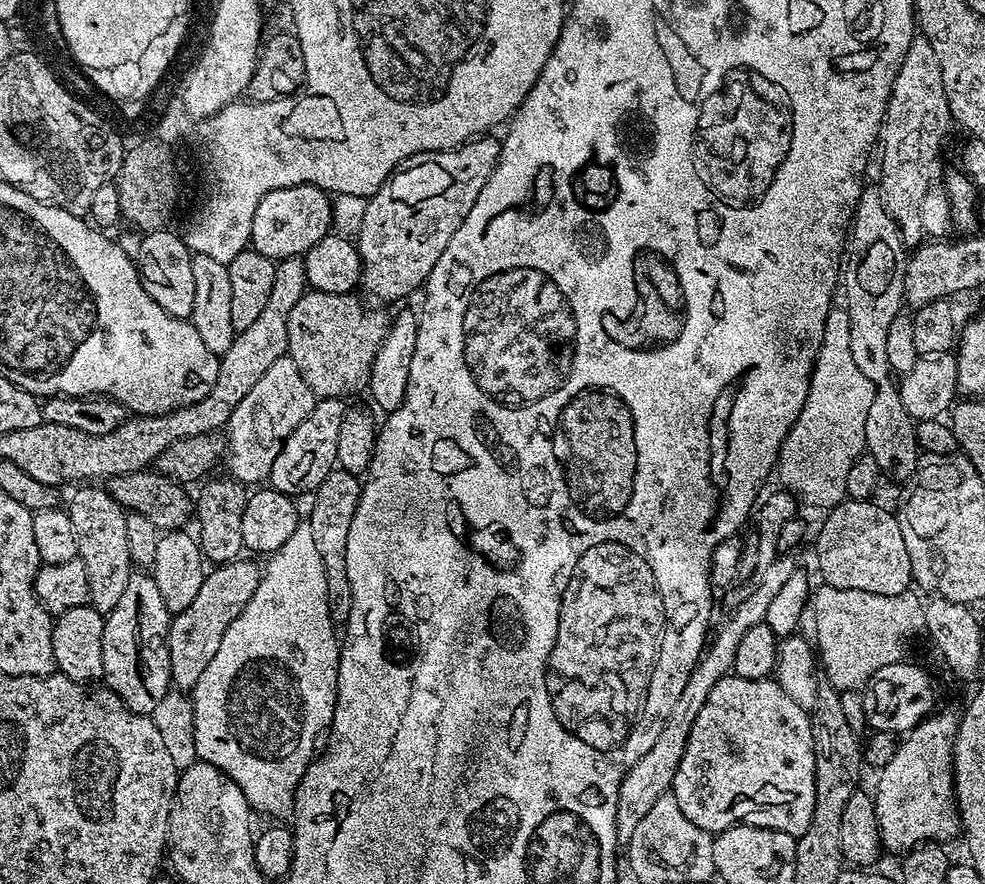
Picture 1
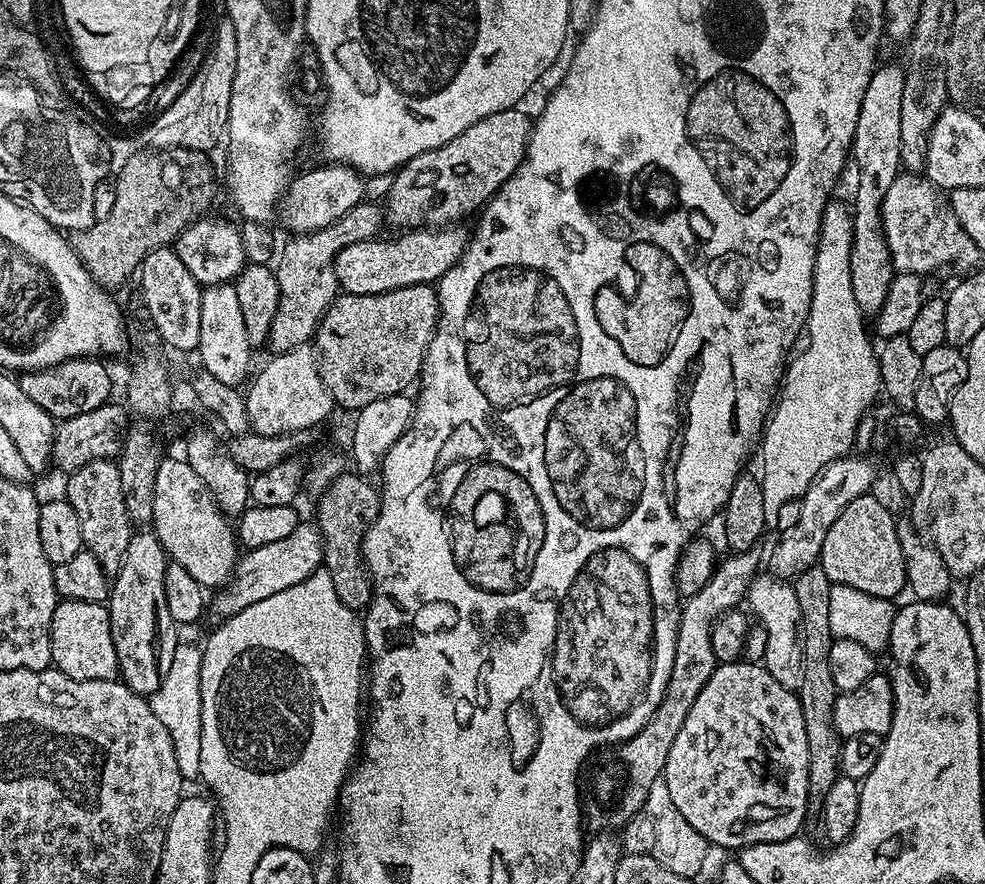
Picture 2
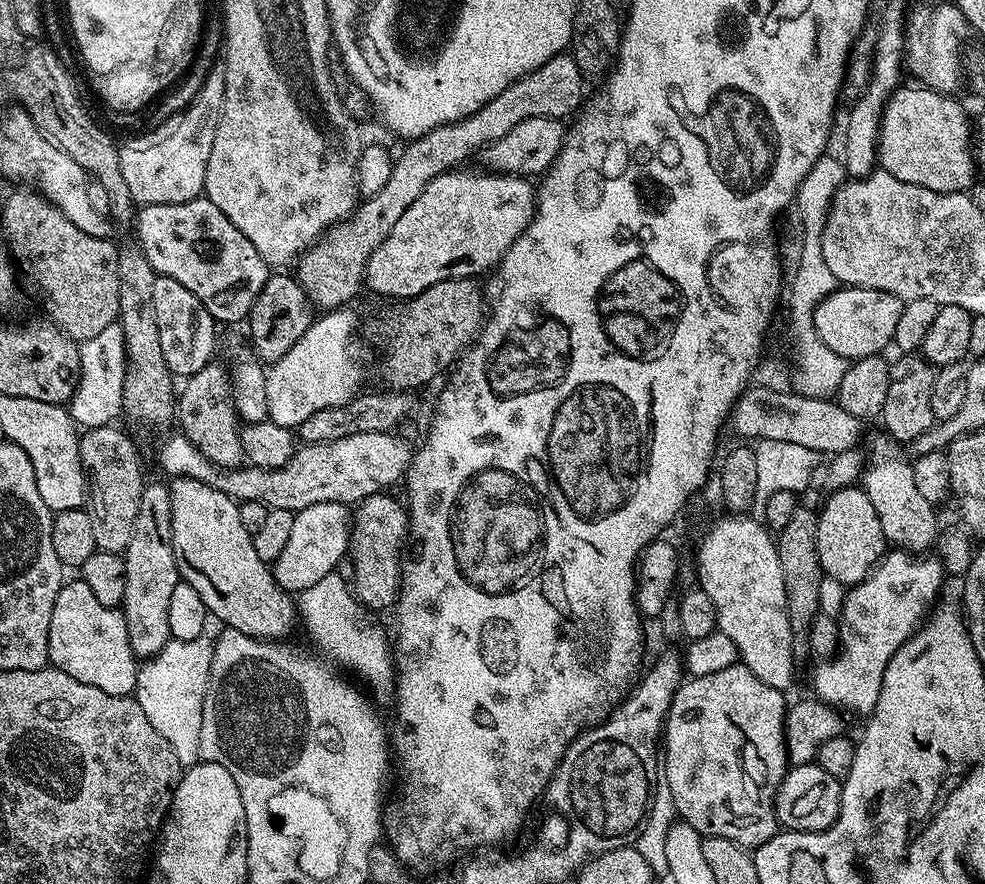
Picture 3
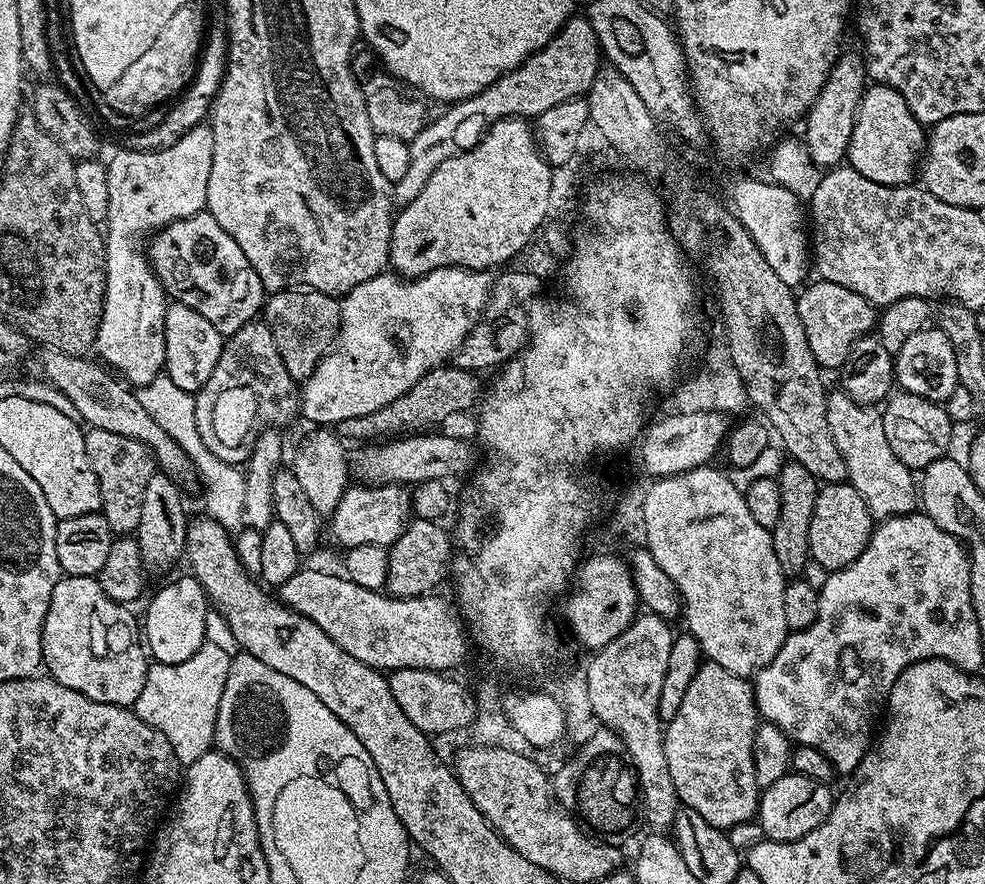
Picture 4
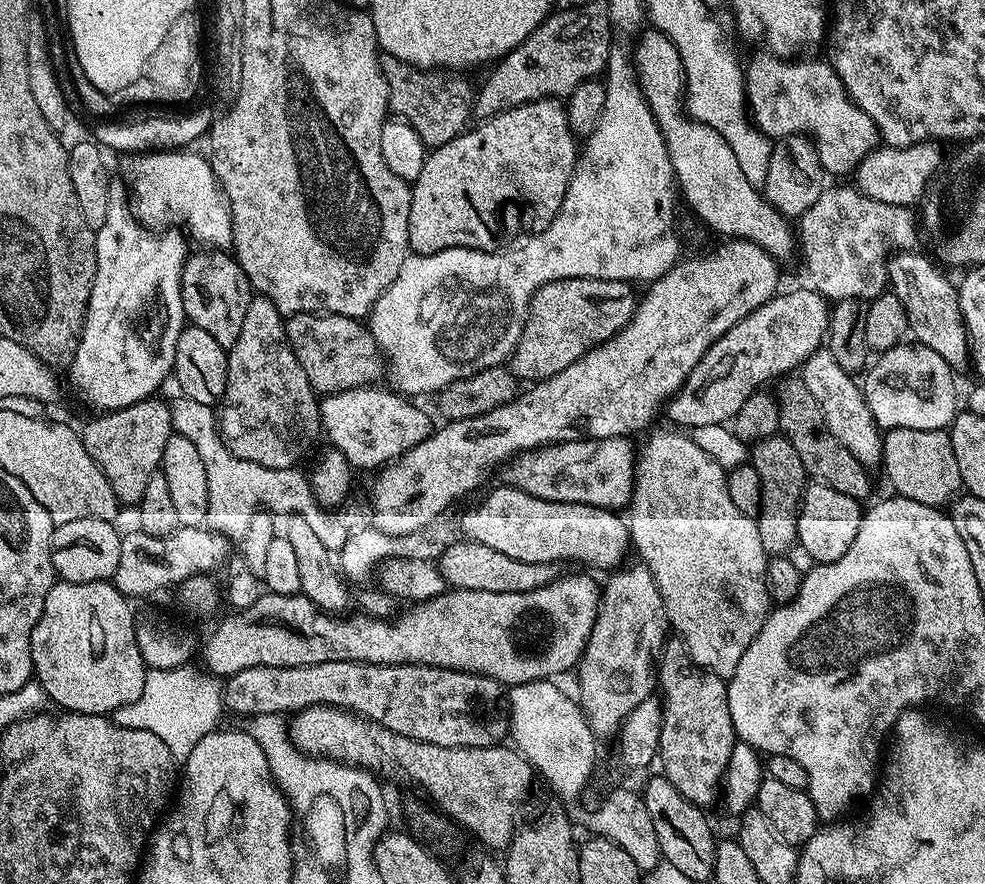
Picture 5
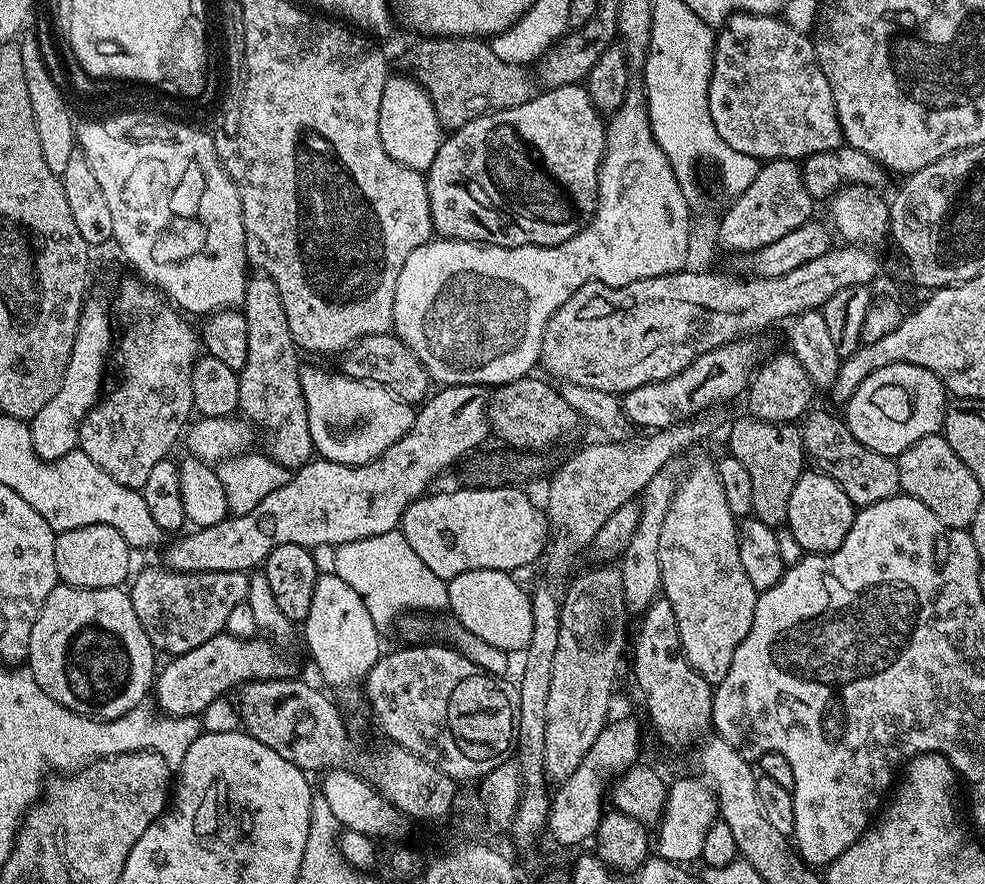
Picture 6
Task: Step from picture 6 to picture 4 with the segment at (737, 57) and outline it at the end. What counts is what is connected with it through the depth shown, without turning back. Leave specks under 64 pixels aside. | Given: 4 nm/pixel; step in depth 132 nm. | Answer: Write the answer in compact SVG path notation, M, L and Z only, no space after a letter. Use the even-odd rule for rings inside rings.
M869 83L850 134L846 153L847 167L872 182L888 185L911 185L926 147L926 128L906 106L906 98L885 84Z

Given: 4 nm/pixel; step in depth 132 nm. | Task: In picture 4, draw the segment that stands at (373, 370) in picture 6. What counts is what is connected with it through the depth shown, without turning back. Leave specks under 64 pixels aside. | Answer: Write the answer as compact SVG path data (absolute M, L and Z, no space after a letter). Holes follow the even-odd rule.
M286 288L282 292L273 292L264 301L262 319L268 325L274 344L281 355L282 363L290 378L303 382L310 378L310 374L320 364L323 356L327 356L330 349L337 343L340 331L340 300L334 296L327 296L313 288Z

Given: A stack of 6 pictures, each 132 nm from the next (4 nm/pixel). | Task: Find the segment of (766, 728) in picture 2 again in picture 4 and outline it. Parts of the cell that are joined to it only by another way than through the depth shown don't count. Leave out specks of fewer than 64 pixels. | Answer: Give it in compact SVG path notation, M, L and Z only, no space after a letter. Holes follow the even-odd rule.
M702 663L678 714L664 728L664 749L676 797L683 807L698 810L710 826L733 830L757 815L762 791L756 781L752 753L757 727L753 681L730 674L717 664Z

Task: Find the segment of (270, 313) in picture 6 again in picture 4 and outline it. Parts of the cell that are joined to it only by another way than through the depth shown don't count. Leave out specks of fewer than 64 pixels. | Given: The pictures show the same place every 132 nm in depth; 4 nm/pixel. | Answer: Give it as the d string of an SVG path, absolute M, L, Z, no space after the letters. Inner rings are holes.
M257 318L244 324L233 336L227 337L222 354L210 378L195 394L196 428L209 452L220 461L235 466L247 463L256 442L257 435L265 428L283 428L299 415L300 392L297 381L290 378L281 355L274 344L268 325Z

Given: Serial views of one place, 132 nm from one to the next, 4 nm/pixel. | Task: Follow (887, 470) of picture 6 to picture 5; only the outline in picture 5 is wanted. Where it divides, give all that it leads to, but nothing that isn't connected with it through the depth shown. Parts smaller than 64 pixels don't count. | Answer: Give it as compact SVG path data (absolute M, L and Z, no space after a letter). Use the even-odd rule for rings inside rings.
M784 378L779 384L780 393L776 392L774 396L780 408L779 431L792 441L794 450L798 450L798 458L802 458L805 473L813 481L838 490L838 494L846 494L861 502L867 501L867 496L872 492L872 480L868 477L869 469L864 467L858 458L854 458L837 438L829 435L818 402L814 400L800 378Z

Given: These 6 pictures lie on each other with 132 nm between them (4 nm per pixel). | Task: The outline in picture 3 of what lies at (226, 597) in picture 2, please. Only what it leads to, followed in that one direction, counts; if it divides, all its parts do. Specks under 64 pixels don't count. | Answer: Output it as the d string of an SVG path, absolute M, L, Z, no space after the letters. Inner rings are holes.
M318 502L318 506L306 506L306 510L296 513L290 542L286 542L282 554L271 565L278 586L289 594L304 592L314 582L333 575L339 563L349 555L352 530L350 527L349 505L338 502Z

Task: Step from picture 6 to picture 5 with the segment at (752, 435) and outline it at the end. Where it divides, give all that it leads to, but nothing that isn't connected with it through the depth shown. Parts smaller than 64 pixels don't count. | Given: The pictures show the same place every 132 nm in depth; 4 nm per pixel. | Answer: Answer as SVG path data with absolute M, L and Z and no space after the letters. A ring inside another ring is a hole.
M783 434L757 440L751 445L750 462L754 470L758 470L758 478L762 484L762 506L759 516L755 517L758 526L758 538L762 538L762 546L769 557L783 556L790 546L797 543L798 514L800 500L804 497L806 473L802 466L802 458L798 458L798 450L794 450L792 441Z

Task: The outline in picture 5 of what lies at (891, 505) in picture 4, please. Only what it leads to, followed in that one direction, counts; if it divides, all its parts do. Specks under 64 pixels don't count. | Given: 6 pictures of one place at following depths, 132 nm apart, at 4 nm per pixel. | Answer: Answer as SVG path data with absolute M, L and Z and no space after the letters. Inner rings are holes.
M821 348L800 367L800 379L823 412L830 436L837 438L846 450L867 468L874 468L883 461L883 433L874 422L866 404L864 391L857 379L835 362L832 352Z

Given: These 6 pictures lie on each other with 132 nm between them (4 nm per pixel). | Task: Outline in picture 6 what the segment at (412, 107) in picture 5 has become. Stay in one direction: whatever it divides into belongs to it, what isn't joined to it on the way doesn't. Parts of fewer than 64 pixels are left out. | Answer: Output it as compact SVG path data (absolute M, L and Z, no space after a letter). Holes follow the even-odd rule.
M429 36L427 38L420 38L417 44L412 44L404 53L401 54L397 60L394 60L401 73L406 76L411 76L412 79L417 80L418 83L426 90L426 94L430 98L430 102L434 106L434 110L438 114L440 123L444 125L445 129L455 130L466 126L466 122L470 122L474 118L479 116L486 116L489 112L497 112L503 108L513 108L514 106L522 106L527 100L531 100L534 95L534 89L532 89L532 80L534 84L534 76L531 71L525 65L508 65L506 62L502 62L498 55L494 54L491 43L485 42L483 39L474 36Z

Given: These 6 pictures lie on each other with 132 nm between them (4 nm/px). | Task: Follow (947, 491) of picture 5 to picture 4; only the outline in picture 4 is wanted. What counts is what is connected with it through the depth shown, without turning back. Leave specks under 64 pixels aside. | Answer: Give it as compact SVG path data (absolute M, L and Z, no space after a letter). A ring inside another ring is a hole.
M896 390L882 405L882 423L891 449L911 470L923 470L930 462L949 455L954 421L948 417L948 409L943 403Z

